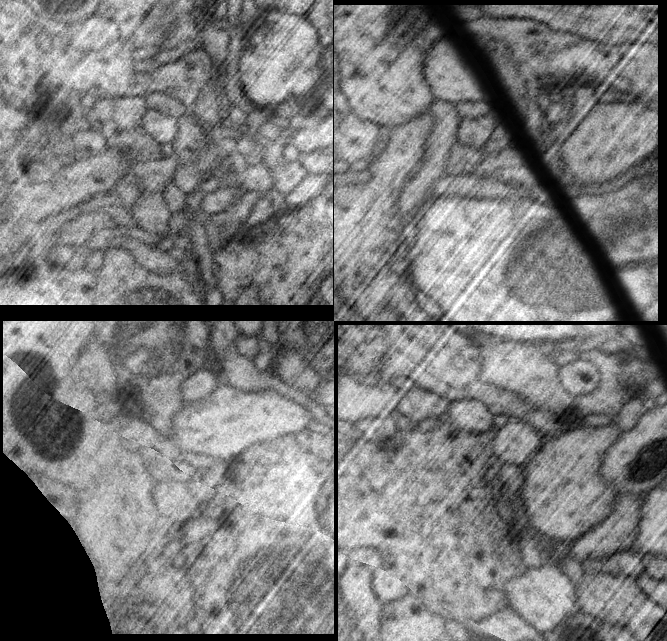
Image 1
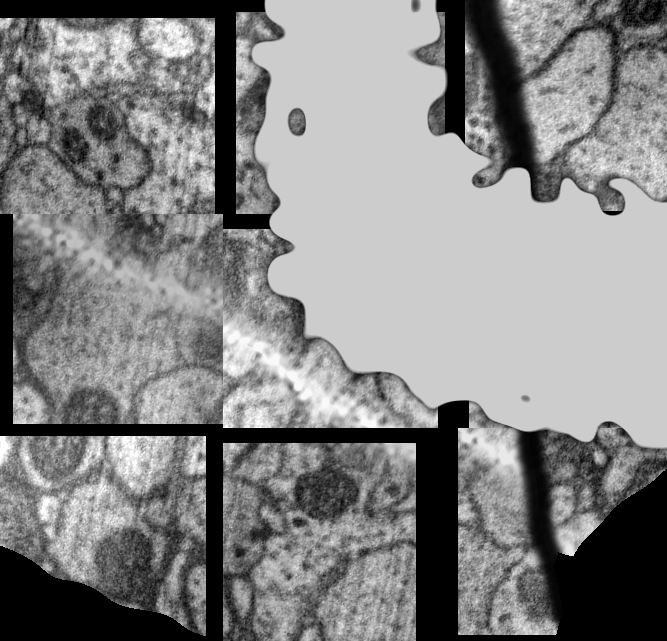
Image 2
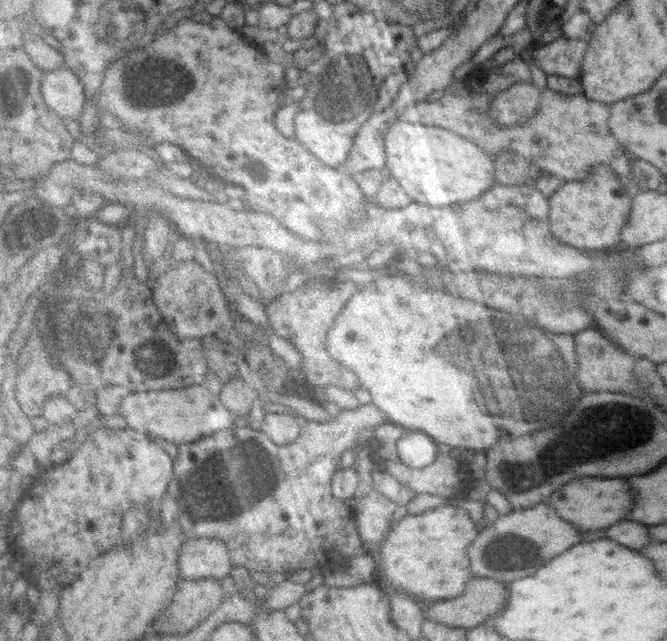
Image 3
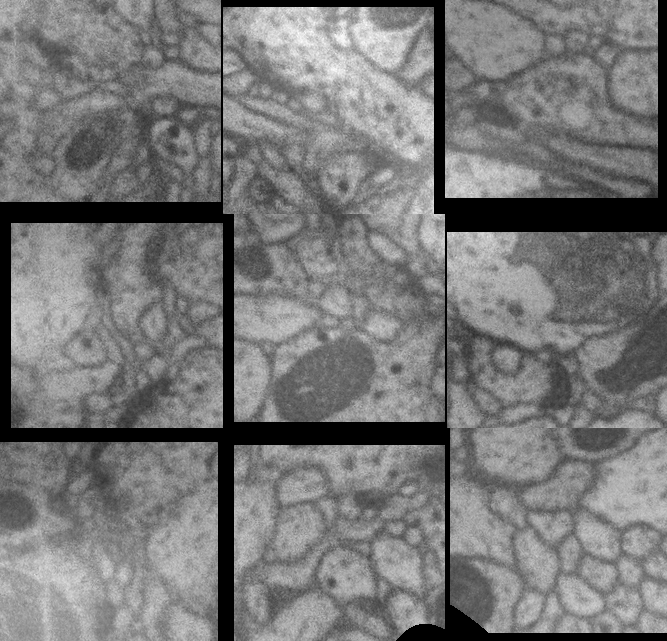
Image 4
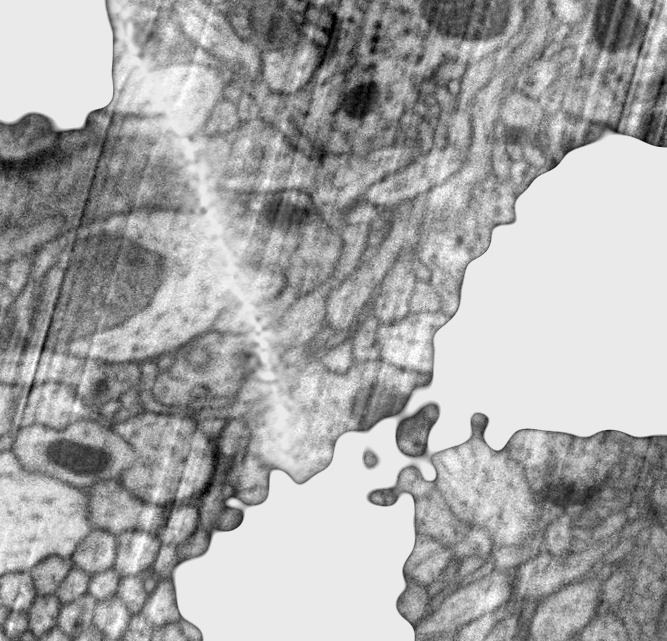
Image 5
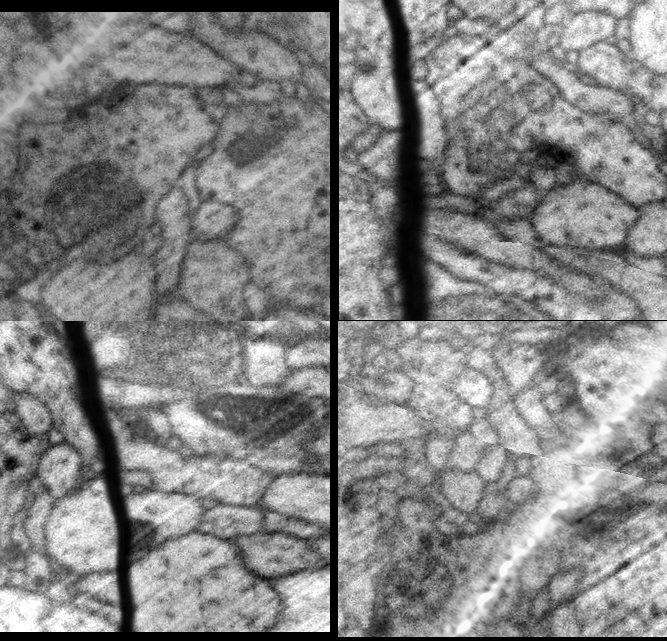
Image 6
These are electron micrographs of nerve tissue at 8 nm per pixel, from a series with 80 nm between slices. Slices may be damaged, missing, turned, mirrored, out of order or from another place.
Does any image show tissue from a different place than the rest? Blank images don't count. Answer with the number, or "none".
2

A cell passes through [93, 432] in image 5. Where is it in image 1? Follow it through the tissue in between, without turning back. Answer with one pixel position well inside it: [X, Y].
[646, 456]

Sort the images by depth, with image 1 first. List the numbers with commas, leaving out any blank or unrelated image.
1, 6, 4, 3, 5

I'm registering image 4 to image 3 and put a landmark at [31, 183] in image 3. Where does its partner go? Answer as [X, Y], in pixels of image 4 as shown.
[102, 86]

